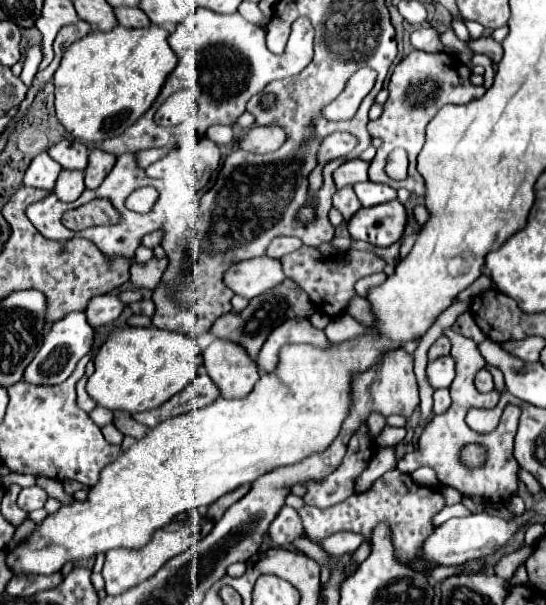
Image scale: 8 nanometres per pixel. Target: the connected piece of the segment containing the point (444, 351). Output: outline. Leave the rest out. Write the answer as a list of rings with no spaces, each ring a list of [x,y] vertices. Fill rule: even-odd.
[[[439,337],[439,339],[431,345],[431,349],[429,349],[429,359],[437,359],[437,357],[441,357],[441,355],[449,355],[449,349],[451,349],[449,339]]]

